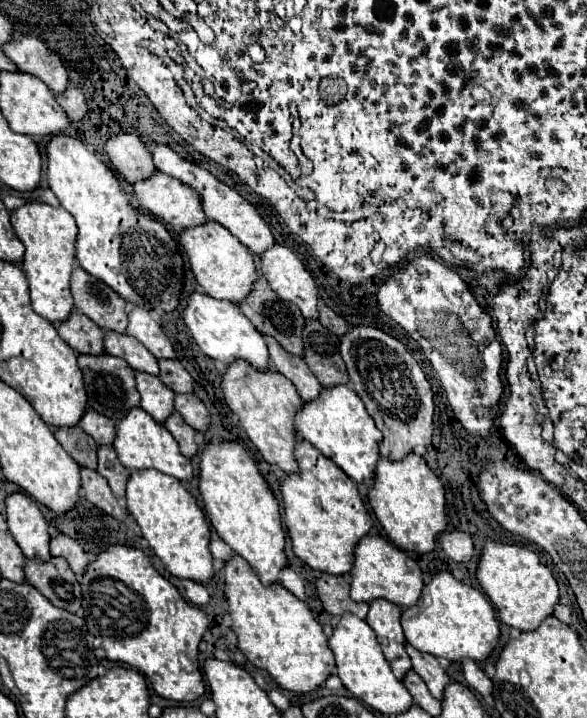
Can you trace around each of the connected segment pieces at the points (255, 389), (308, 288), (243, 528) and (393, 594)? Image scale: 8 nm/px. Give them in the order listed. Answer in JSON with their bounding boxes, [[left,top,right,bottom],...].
[[221,361,303,473],[261,245,319,319],[199,443,287,587],[351,535,423,607]]

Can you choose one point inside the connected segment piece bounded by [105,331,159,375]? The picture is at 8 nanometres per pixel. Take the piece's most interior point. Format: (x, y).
(128, 348)

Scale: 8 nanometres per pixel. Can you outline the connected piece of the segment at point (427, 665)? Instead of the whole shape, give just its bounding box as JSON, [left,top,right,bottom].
[405,645,451,701]

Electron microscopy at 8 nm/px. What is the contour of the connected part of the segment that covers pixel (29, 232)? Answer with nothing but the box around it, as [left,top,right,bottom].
[11,203,75,323]

